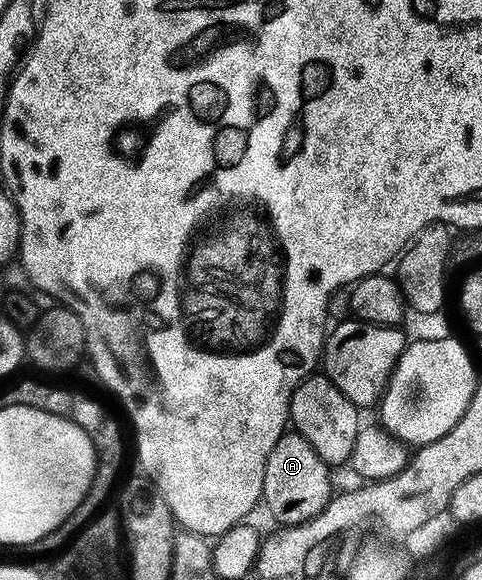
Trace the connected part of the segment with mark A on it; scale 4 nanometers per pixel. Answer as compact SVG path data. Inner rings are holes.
M284 432L283 437L277 439L273 451L269 451L269 459L265 463L262 504L267 504L272 519L279 521L275 523L280 526L305 523L319 514L331 501L331 473L329 466L300 433Z

